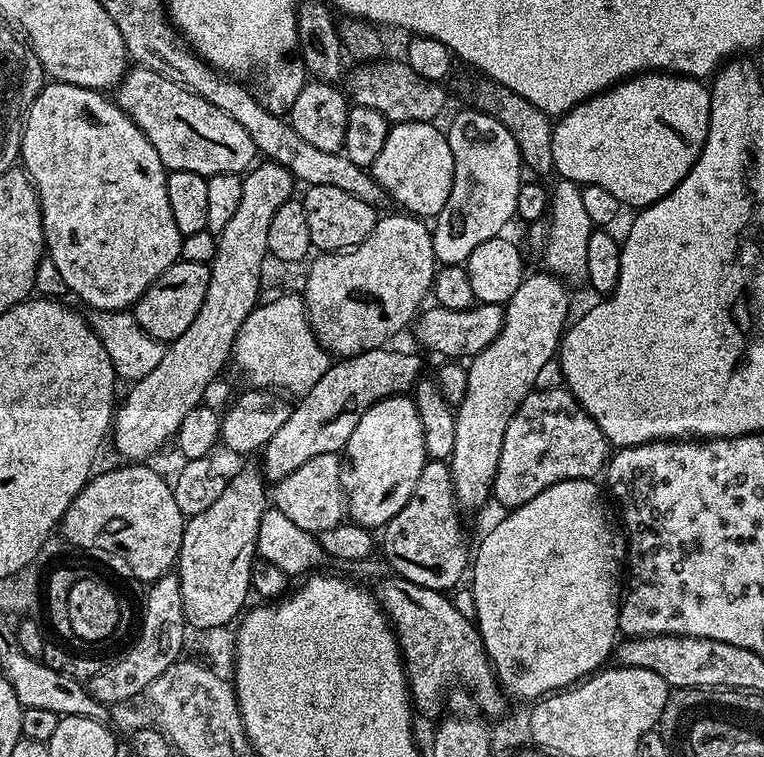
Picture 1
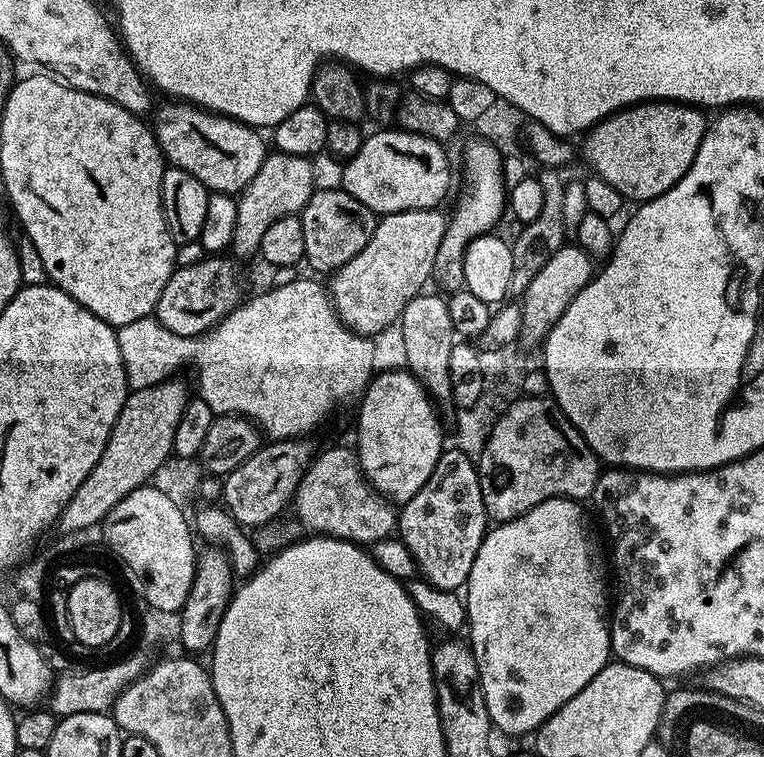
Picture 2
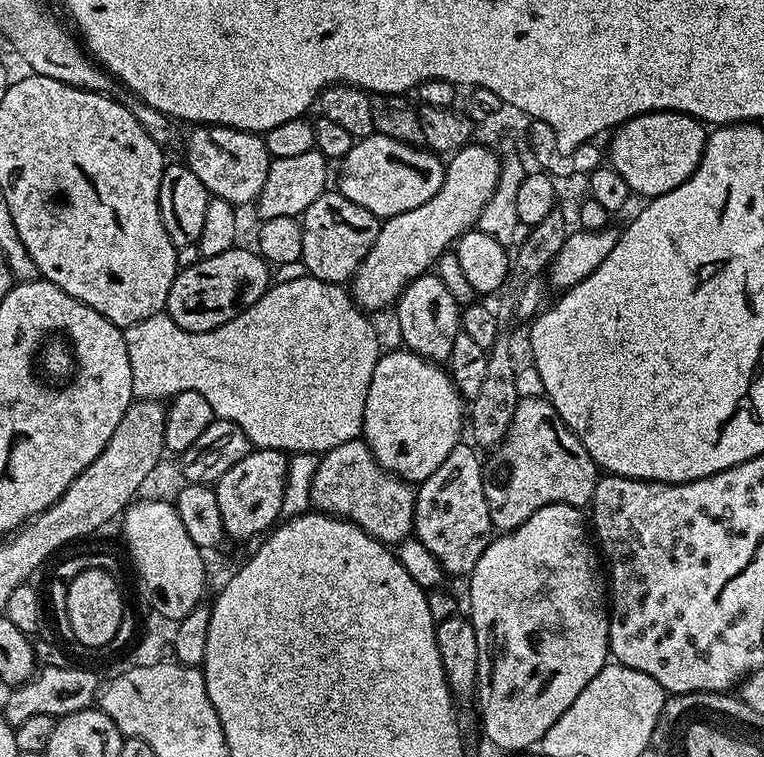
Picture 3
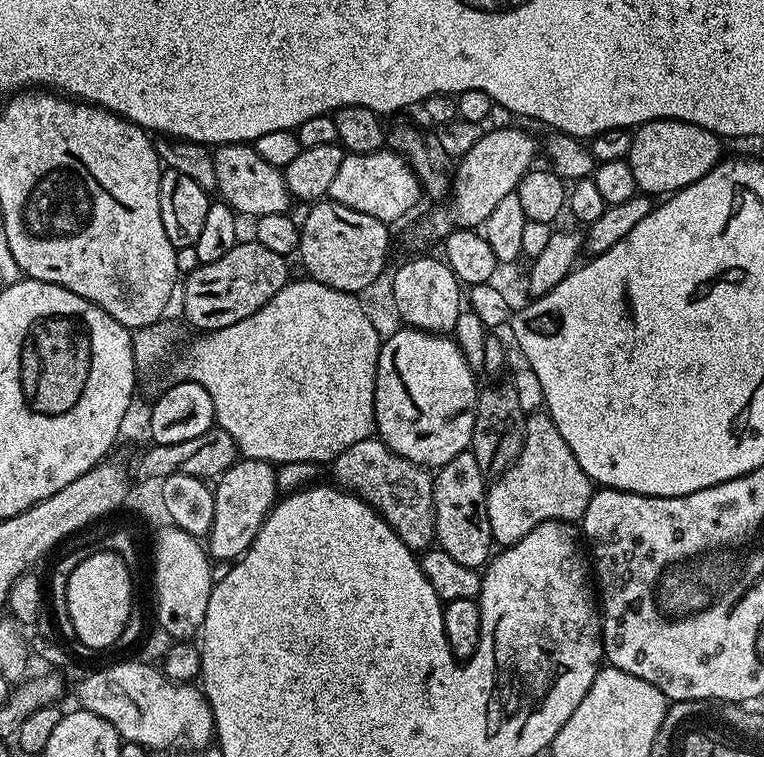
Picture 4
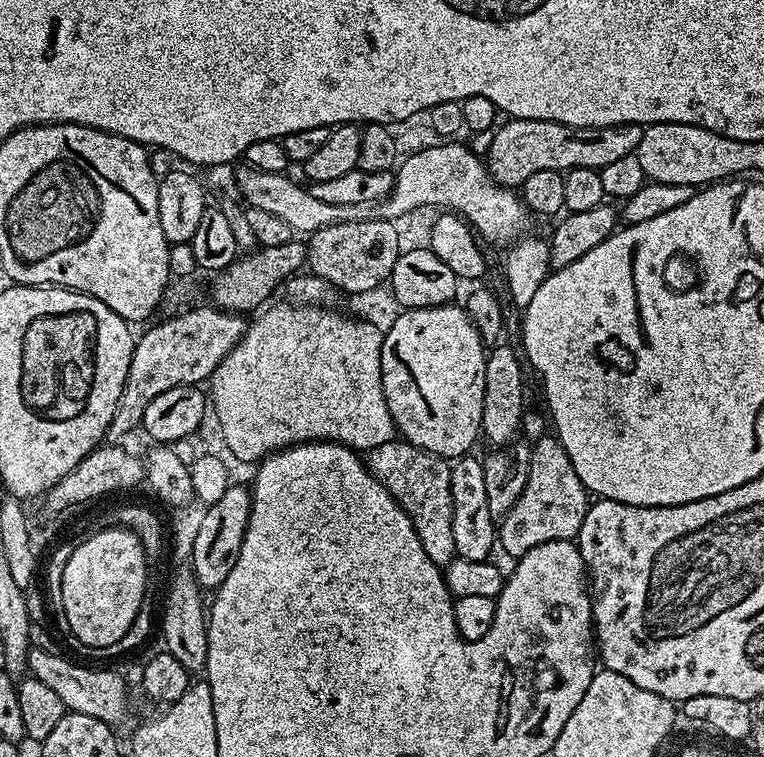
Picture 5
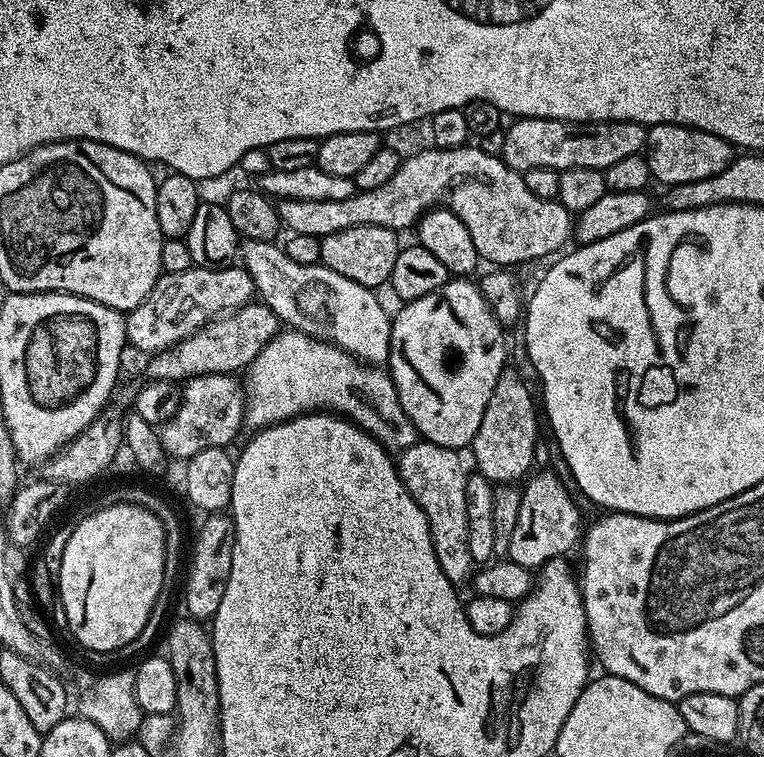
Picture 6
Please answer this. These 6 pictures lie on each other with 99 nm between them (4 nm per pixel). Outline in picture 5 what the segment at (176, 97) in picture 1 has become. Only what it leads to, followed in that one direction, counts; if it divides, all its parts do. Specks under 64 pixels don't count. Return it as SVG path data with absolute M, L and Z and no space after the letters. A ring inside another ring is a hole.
M240 166L240 169L234 172L234 183L238 186L243 203L247 207L267 210L269 214L275 214L278 218L282 218L282 222L286 222L286 226L290 226L296 234L311 234L322 230L322 226L330 226L338 222L373 219L374 212L369 205L334 206L334 202L322 202L319 198L314 198L311 187L303 188L302 185L295 184L290 177L291 175L282 172L270 174L257 168Z

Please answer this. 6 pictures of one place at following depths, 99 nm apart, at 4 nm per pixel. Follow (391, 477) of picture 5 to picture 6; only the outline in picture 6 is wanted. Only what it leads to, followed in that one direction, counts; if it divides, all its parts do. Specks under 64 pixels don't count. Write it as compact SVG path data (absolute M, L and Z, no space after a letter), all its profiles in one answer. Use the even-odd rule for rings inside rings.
M421 439L405 452L399 453L396 468L400 471L406 490L422 506L426 522L430 522L430 538L434 542L434 554L438 554L438 566L451 584L467 585L474 575L474 561L470 554L470 526L466 518L466 482L470 475L464 469L464 460L455 448L438 446Z

